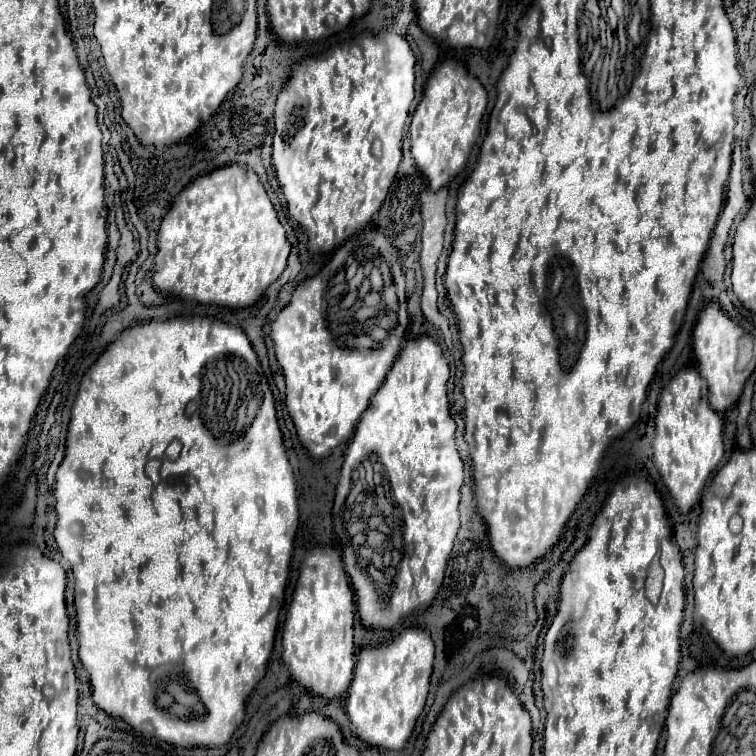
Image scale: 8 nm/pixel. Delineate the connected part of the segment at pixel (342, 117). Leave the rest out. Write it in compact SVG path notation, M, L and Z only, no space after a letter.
M371 31L291 67L275 105L271 163L287 199L289 215L305 227L311 251L335 251L347 237L361 231L381 207L401 161L403 125L413 103L413 85L415 55L409 43L405 39L377 37Z

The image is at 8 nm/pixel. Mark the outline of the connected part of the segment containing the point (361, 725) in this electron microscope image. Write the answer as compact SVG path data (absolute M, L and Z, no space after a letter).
M407 627L389 641L363 647L357 653L353 681L347 691L345 709L353 733L373 747L401 749L423 711L433 667L433 639L423 627Z

